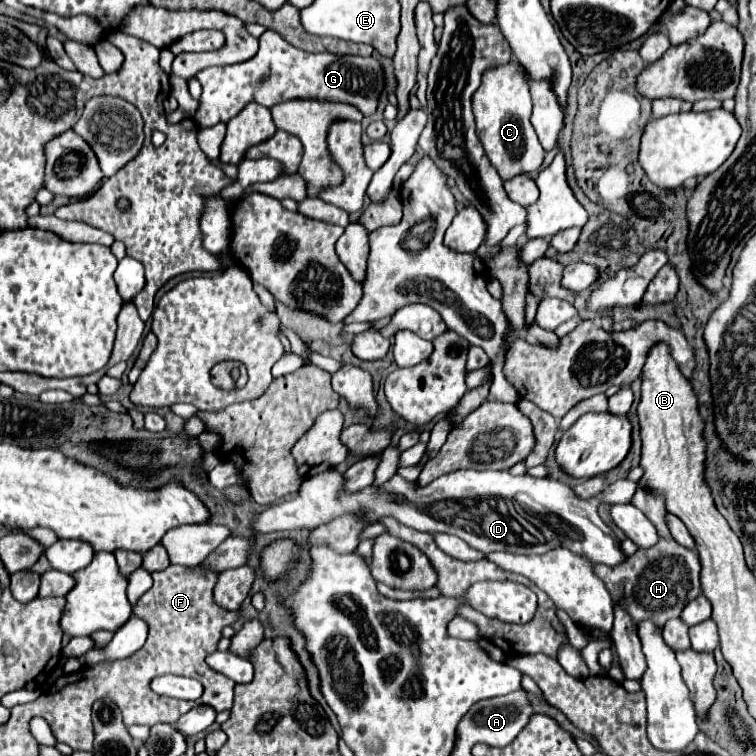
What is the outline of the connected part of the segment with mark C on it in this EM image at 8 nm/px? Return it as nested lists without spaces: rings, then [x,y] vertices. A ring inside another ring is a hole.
[[[512,59],[506,65],[496,65],[484,71],[482,85],[474,93],[472,107],[474,107],[478,137],[502,181],[540,169],[546,153],[540,147],[536,131],[530,123],[530,113],[532,113],[530,87],[524,67],[516,59]]]

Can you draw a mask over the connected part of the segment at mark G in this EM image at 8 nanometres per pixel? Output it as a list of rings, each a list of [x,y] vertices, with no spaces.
[[[276,31],[260,37],[260,51],[250,61],[226,67],[208,67],[198,75],[202,83],[200,109],[194,115],[198,127],[214,127],[218,121],[228,123],[250,101],[274,107],[292,99],[316,99],[330,103],[348,103],[370,117],[378,109],[378,97],[384,91],[384,69],[374,57],[308,53],[284,41]]]

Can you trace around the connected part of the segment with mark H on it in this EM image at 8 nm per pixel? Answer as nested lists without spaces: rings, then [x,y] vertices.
[[[660,539],[656,547],[636,551],[632,557],[628,557],[628,563],[622,563],[620,567],[594,565],[594,571],[606,583],[614,603],[620,599],[636,623],[642,619],[652,619],[654,623],[664,625],[668,619],[678,617],[682,609],[702,593],[700,561],[696,551],[682,547],[674,539]]]

